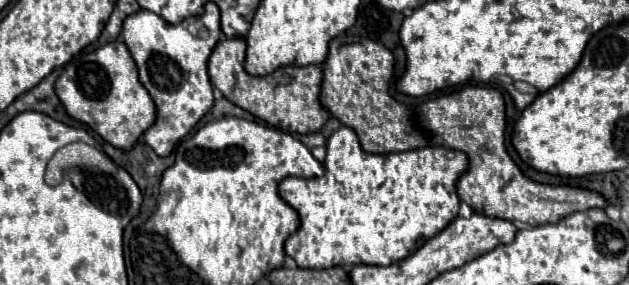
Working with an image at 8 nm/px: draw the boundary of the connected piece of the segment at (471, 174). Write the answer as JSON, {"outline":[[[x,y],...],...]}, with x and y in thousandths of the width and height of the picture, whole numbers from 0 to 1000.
{"outline":[[[739,305],[717,333],[676,354],[660,382],[663,432],[679,453],[688,509],[733,523],[746,551],[746,593],[727,635],[727,677],[752,740],[809,775],[835,775],[841,789],[886,782],[914,740],[940,726],[962,733],[965,698],[936,663],[905,649],[851,642],[828,607],[803,523],[803,354],[793,312]]]}

